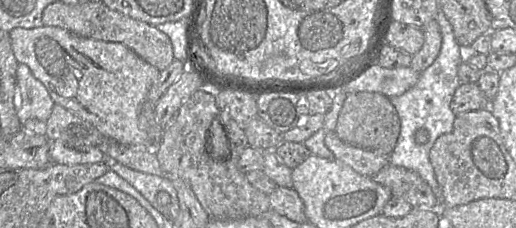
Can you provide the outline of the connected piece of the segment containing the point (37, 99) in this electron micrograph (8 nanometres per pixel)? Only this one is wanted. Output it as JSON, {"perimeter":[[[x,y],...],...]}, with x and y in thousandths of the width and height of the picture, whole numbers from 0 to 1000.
{"perimeter":[[[35,276],[31,329],[31,500],[41,548],[56,522],[89,535],[107,456],[95,404],[87,377],[66,338],[52,285]]]}

